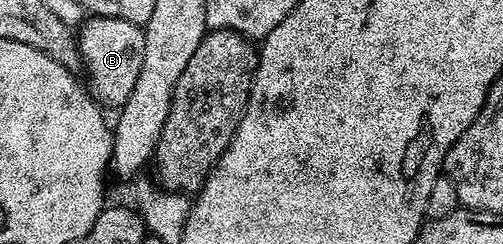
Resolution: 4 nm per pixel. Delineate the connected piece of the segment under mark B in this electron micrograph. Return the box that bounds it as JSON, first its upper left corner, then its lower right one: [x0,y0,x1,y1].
[75,16,144,108]

